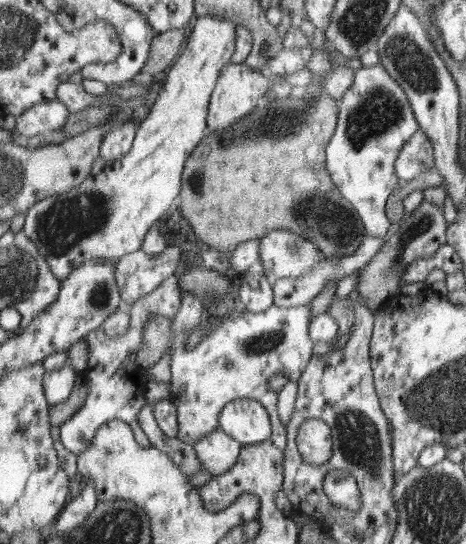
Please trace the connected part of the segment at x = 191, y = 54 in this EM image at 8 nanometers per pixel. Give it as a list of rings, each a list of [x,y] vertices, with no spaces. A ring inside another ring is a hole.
[[[203,16],[196,20],[190,32],[189,42],[181,57],[170,67],[162,92],[150,112],[137,127],[136,138],[129,154],[113,161],[99,158],[93,164],[88,178],[77,189],[42,199],[26,213],[23,231],[37,245],[43,259],[49,264],[51,273],[62,283],[86,262],[102,259],[116,265],[126,254],[141,249],[145,235],[181,194],[181,175],[185,163],[200,146],[208,133],[209,103],[213,90],[220,81],[221,71],[228,66],[237,45],[237,24],[214,16]]]

